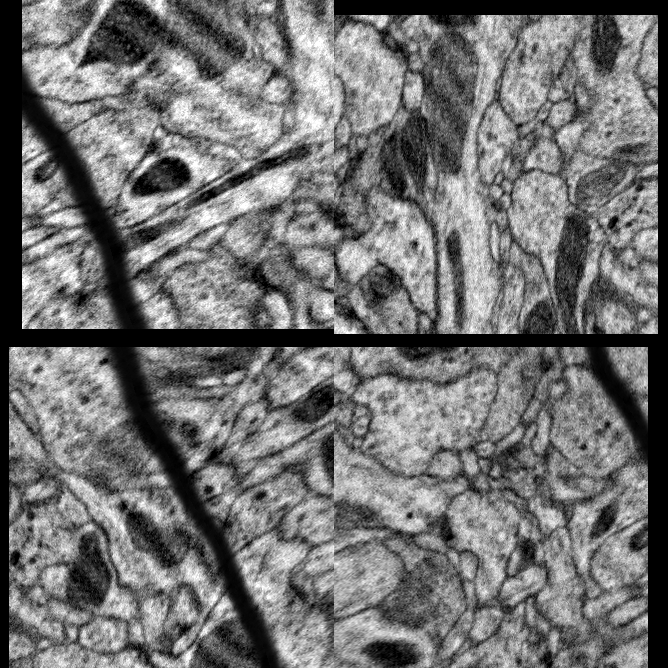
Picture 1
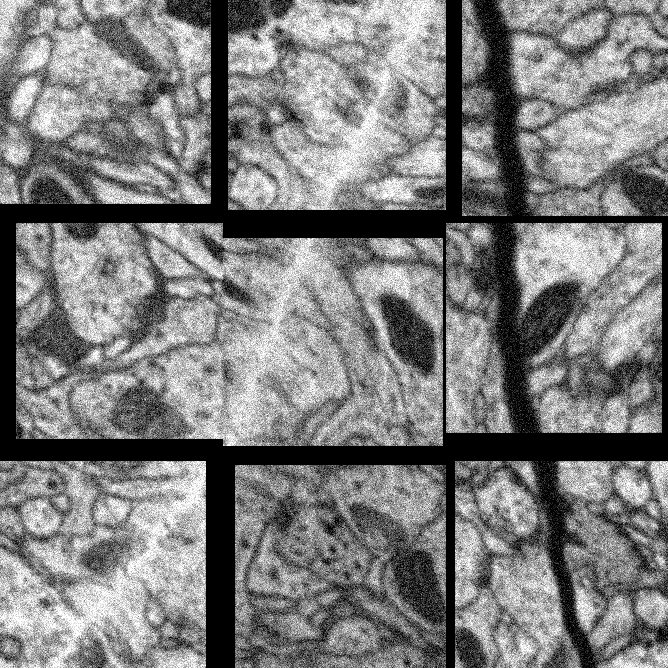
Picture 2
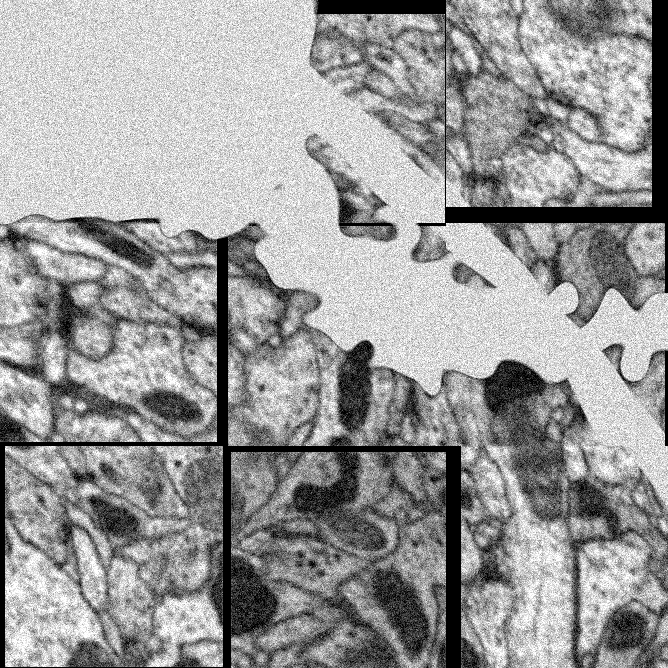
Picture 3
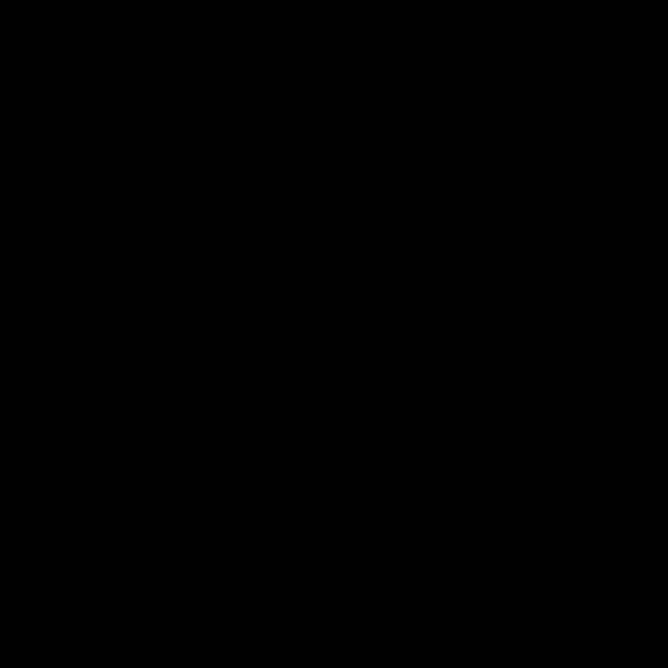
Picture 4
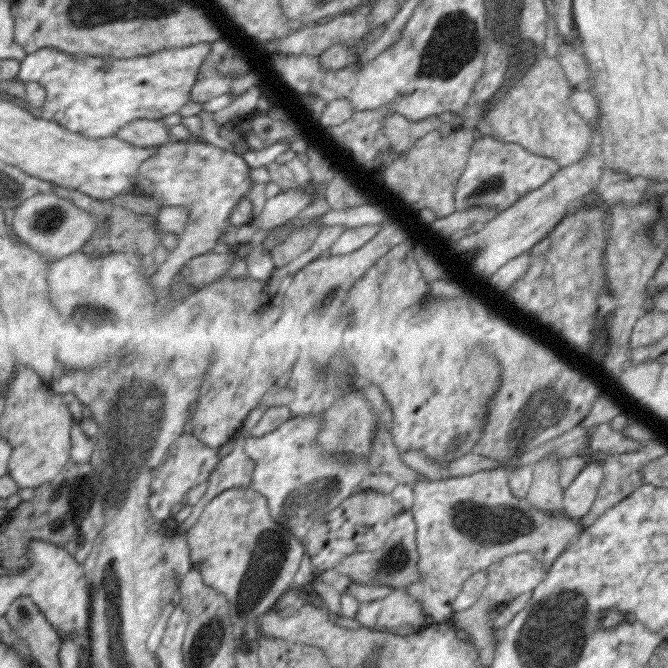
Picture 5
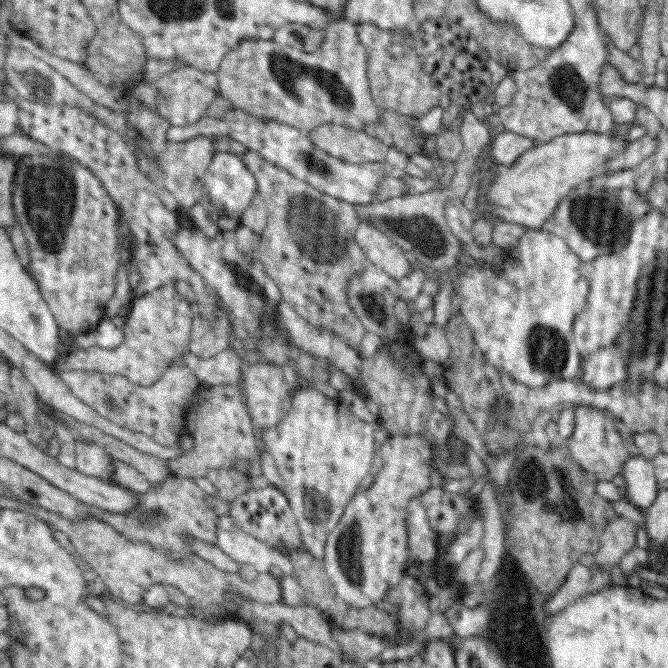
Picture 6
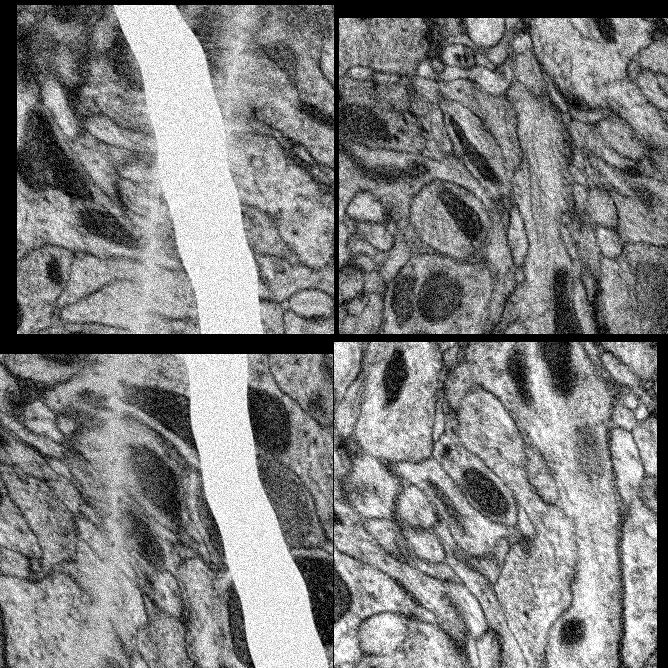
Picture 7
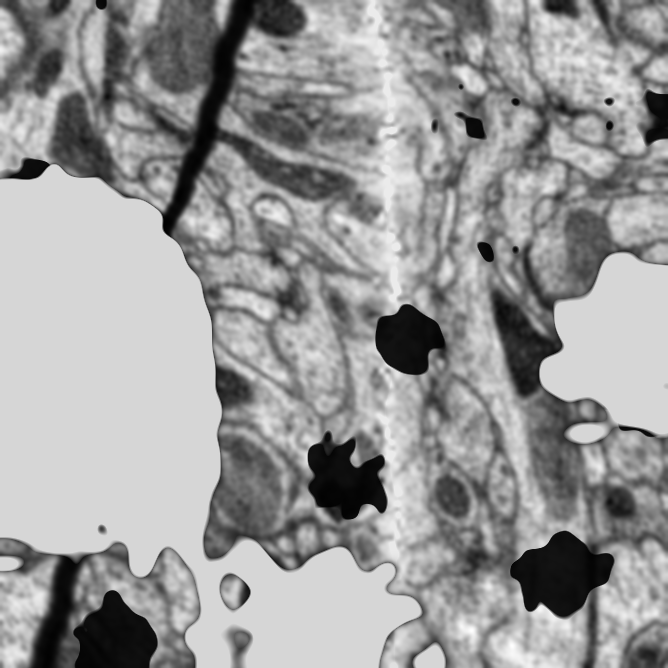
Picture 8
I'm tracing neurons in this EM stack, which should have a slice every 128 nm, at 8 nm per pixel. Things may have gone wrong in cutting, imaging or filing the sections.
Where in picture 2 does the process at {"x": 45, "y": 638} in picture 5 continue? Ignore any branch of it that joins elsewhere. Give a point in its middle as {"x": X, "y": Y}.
{"x": 620, "y": 620}

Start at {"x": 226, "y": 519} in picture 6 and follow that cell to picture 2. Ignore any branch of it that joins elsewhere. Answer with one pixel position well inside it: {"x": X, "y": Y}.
{"x": 272, "y": 577}

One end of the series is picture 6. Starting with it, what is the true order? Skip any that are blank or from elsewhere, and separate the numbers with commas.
6, 2, 5, 1, 3, 8, 7

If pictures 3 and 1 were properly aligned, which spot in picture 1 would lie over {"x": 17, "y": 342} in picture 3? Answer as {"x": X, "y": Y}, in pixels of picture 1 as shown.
{"x": 298, "y": 306}

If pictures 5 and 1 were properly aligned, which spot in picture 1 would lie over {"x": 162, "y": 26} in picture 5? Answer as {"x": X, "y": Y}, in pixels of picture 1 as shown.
{"x": 468, "y": 358}

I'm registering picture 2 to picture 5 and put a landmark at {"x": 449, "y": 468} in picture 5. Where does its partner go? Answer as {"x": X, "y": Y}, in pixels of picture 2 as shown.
{"x": 259, "y": 471}

